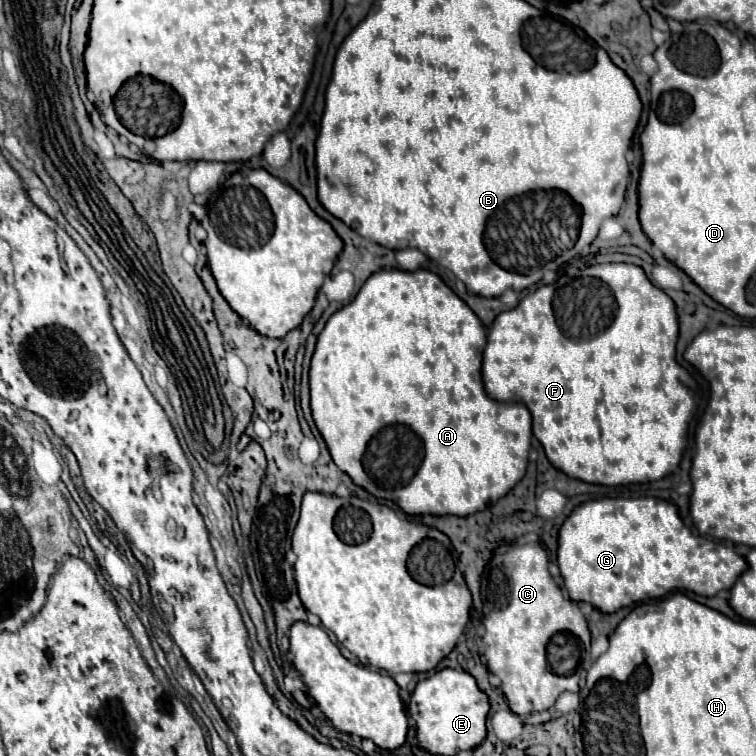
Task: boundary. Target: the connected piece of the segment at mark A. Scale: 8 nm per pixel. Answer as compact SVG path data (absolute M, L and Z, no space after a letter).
M393 268L393 270L379 270L371 274L367 282L361 286L359 294L327 320L325 328L317 338L317 346L315 346L315 354L309 370L313 418L327 442L327 448L335 464L343 472L347 472L355 484L363 486L367 492L371 492L377 498L393 500L407 514L469 516L473 512L493 506L499 498L503 498L525 476L525 470L527 470L529 444L533 436L531 412L521 402L497 402L487 396L483 388L483 376L481 376L485 342L487 342L487 334L485 334L483 322L437 274L425 268L419 268L415 272Z

